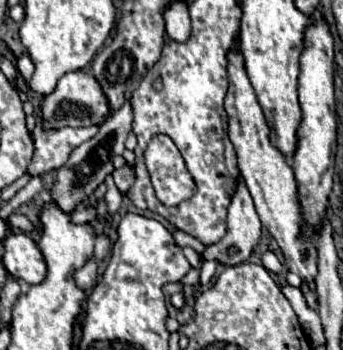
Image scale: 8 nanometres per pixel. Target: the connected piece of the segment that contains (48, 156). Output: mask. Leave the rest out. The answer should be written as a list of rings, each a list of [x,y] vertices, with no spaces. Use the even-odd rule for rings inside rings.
[[[24,103],[24,109],[28,115],[36,117],[34,157],[32,157],[32,163],[28,165],[28,175],[32,177],[38,177],[38,175],[42,177],[50,171],[60,169],[70,157],[74,147],[78,147],[80,143],[88,141],[98,133],[98,129],[70,129],[70,127],[46,129],[30,103]]]

